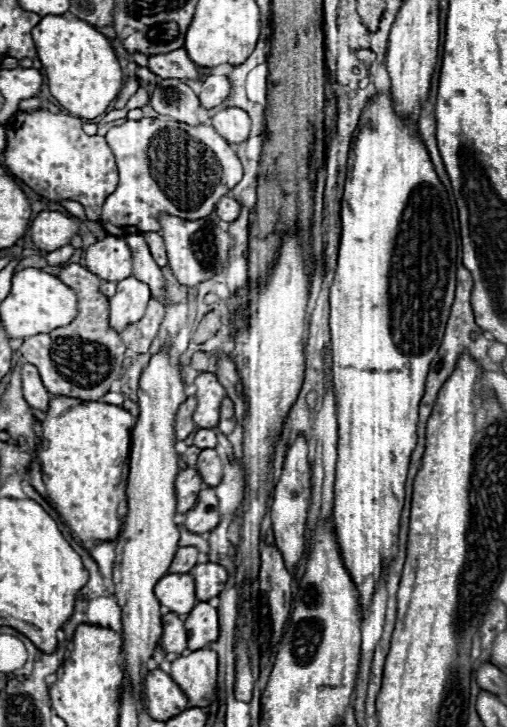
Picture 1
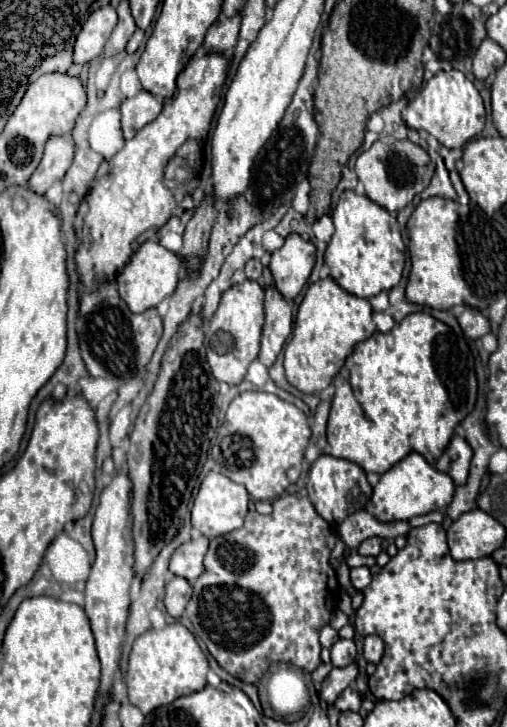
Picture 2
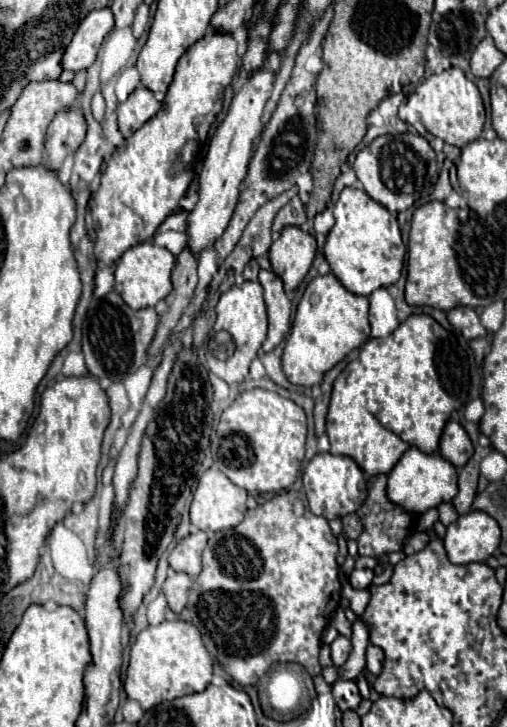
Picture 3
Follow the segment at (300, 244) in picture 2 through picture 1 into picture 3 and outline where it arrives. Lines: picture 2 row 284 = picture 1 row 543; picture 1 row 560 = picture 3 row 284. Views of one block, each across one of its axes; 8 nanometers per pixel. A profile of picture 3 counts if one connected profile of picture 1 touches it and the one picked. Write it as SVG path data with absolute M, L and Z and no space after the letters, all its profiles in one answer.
M284 226L280 238L272 242L268 258L272 270L280 274L286 290L294 290L308 274L316 254L316 238L298 226Z

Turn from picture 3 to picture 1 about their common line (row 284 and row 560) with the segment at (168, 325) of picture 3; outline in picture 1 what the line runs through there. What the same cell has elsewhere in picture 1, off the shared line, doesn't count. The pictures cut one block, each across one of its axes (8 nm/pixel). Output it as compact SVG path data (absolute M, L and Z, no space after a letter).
M178 548L172 564L170 564L170 574L184 574L184 572L190 572L192 566L196 564L196 556L198 556L198 550L196 548Z

